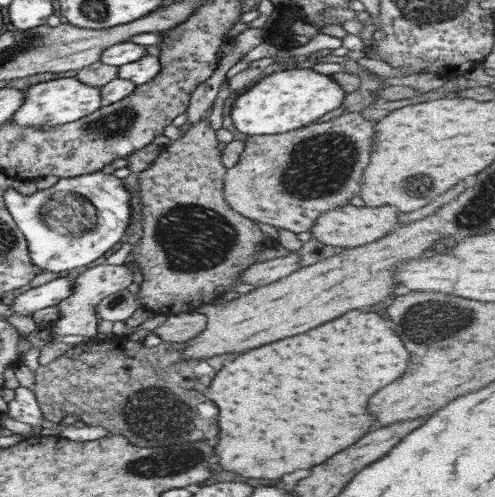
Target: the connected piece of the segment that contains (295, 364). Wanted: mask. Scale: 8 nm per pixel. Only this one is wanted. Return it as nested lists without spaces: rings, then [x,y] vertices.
[[[351,310],[309,332],[253,348],[247,354],[237,356],[231,360],[231,366],[227,362],[215,374],[205,390],[205,396],[213,400],[219,410],[219,442],[215,444],[215,454],[219,456],[221,468],[245,478],[281,478],[293,470],[317,466],[339,450],[349,448],[349,444],[359,438],[357,434],[365,434],[367,430],[359,432],[345,428],[373,426],[373,416],[367,412],[367,400],[373,392],[401,376],[407,368],[407,358],[409,354],[405,352],[401,340],[387,328],[385,320],[373,312],[359,310]]]

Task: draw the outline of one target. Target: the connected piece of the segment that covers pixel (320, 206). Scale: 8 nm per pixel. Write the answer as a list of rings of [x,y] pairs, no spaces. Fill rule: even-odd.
[[[355,111],[287,133],[246,138],[237,163],[223,177],[225,203],[250,221],[295,234],[309,232],[317,216],[359,194],[363,168],[369,164],[369,140],[373,124]]]

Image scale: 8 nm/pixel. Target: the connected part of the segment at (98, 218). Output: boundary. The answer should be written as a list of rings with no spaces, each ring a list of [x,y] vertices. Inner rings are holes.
[[[99,171],[61,178],[50,188],[36,190],[36,193],[30,196],[22,196],[9,186],[2,190],[2,202],[26,240],[32,266],[50,273],[73,270],[103,256],[125,234],[131,218],[131,196],[125,190],[121,179],[115,178],[113,174],[103,174]]]

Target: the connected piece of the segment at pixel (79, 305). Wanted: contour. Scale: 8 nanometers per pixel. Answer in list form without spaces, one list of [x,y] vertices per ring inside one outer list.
[[[105,262],[99,266],[93,266],[89,270],[85,270],[82,274],[72,280],[71,293],[67,298],[59,300],[55,305],[58,309],[58,318],[49,324],[49,330],[56,336],[95,336],[97,332],[97,316],[93,315],[91,308],[96,308],[97,303],[105,296],[114,292],[127,289],[131,294],[137,294],[139,285],[133,282],[133,272],[128,270],[126,266],[109,266]]]

